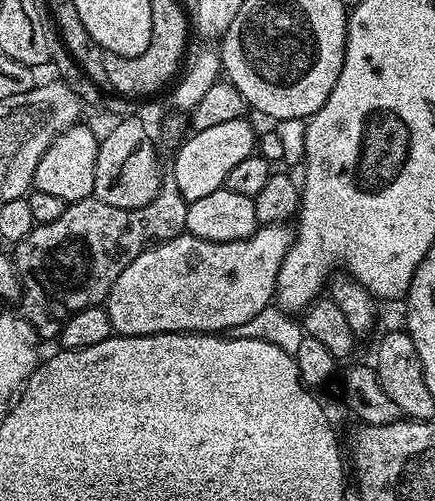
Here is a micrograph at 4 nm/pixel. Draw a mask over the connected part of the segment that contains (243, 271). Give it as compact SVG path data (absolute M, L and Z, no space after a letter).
M285 224L263 225L244 241L209 241L183 232L179 237L169 237L149 246L128 267L122 277L134 277L134 329L133 336L157 333L209 333L229 331L272 305L278 288L280 263L288 255L292 233Z

